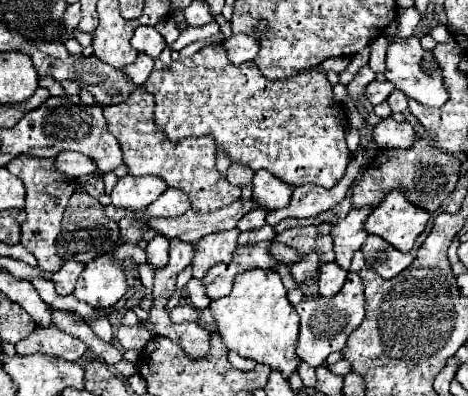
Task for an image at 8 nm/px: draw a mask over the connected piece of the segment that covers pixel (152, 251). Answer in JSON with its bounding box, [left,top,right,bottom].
[147,236,169,272]

